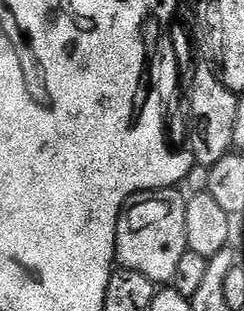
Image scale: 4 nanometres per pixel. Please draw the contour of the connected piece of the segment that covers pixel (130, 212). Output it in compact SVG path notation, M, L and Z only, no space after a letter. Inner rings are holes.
M175 188L153 189L151 193L137 193L120 213L116 224L116 260L123 268L138 271L146 279L170 283L182 255L188 252L186 239L185 194Z

